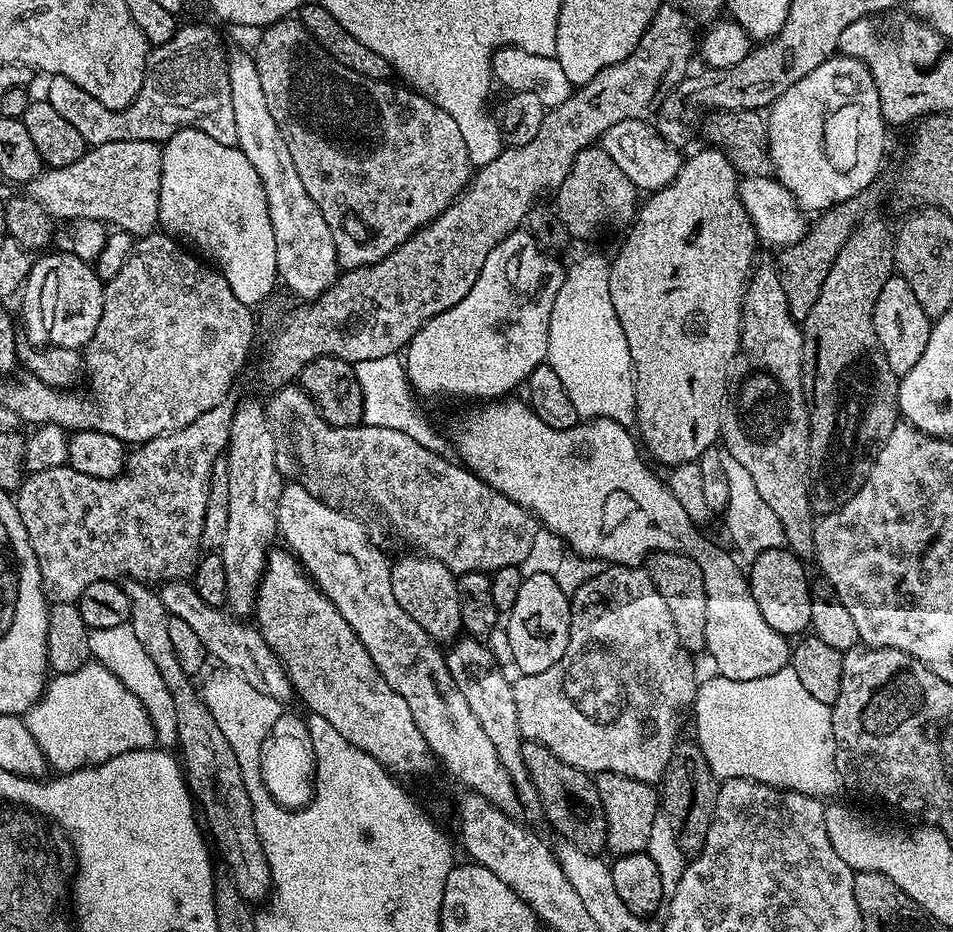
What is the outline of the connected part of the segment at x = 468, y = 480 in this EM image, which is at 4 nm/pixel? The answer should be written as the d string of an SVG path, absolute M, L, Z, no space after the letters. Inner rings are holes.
M299 386L277 388L271 395L272 401L267 401L266 404L267 420L273 432L273 437L276 439L276 462L281 473L285 477L295 478L308 489L310 494L314 494L318 499L324 500L334 508L350 513L357 520L361 520L372 543L387 546L387 544L396 544L401 540L402 543L409 544L412 547L409 549L442 562L449 570L457 574L462 572L486 572L491 574L498 571L502 566L519 566L526 558L530 546L534 543L534 534L538 530L536 517L527 508L518 506L518 502L506 498L506 494L502 494L491 488L486 482L482 482L467 468L459 463L456 463L457 465L451 464L453 461L449 457L434 454L430 450L426 450L426 446L418 446L418 442L414 442L414 438L410 438L410 434L402 434L402 430L386 430L382 426L370 426L363 422L357 424L354 428L334 426L330 422L326 422L326 418L322 418L316 404Z

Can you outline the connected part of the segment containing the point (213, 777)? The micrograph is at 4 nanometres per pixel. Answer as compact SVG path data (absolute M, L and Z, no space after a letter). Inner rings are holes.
M127 578L121 579L119 586L130 598L127 624L133 628L139 645L146 650L173 695L182 767L195 803L202 809L203 823L214 844L216 839L215 847L218 852L220 847L220 852L224 855L227 875L243 900L267 901L273 891L270 862L266 862L266 850L262 850L262 838L258 838L258 830L254 826L254 810L250 806L250 794L246 794L246 782L242 778L242 766L238 766L238 757L230 742L226 742L226 734L218 730L218 722L214 722L214 714L210 714L197 685L196 688L192 685L193 677L188 676L182 666L178 666L174 646L170 643L169 614L166 606L162 606L159 591L141 580Z

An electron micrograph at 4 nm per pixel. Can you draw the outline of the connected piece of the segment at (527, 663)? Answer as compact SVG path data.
M525 576L522 590L518 590L518 602L514 602L514 610L507 620L508 648L523 675L542 674L542 670L550 670L550 666L562 658L570 638L570 598L559 589L554 576Z

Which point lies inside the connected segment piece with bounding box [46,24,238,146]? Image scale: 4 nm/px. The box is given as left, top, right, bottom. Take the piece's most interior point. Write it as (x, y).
(186, 85)

